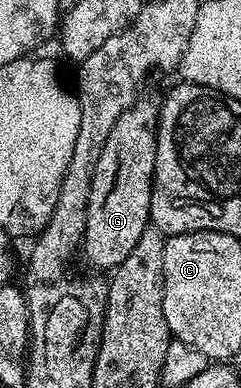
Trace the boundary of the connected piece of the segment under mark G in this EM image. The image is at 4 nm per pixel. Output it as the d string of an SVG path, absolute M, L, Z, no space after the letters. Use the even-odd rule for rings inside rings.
M137 99L126 112L118 115L118 123L110 127L106 147L98 155L94 179L90 183L90 203L86 203L86 231L82 242L82 257L93 265L93 270L117 269L138 247L142 231L150 228L150 195L156 162L156 123L160 107L154 100Z

